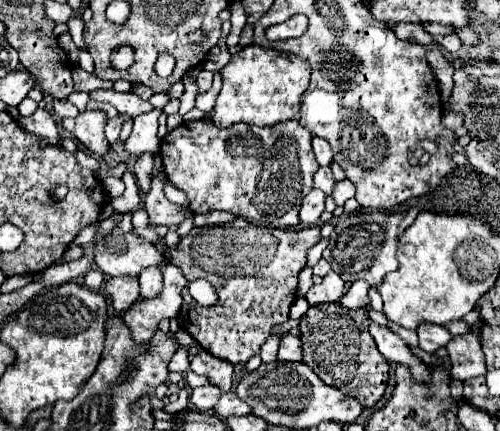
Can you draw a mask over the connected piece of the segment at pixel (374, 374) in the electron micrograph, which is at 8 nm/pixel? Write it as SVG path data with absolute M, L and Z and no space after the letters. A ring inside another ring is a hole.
M336 302L314 306L300 320L304 364L328 386L358 398L364 408L372 408L384 396L390 370L388 360L378 352L368 332L368 320L366 310L348 310Z

